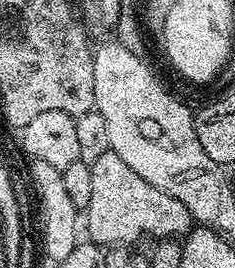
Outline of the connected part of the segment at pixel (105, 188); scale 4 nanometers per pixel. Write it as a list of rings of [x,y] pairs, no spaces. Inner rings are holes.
[[[108,150],[99,160],[89,163],[91,168],[91,204],[83,211],[83,226],[89,229],[88,241],[102,247],[132,247],[140,238],[164,240],[188,235],[195,223],[191,212],[175,200],[175,196],[167,196],[167,192],[159,192],[159,188],[151,188],[143,176],[139,176],[119,156]]]

